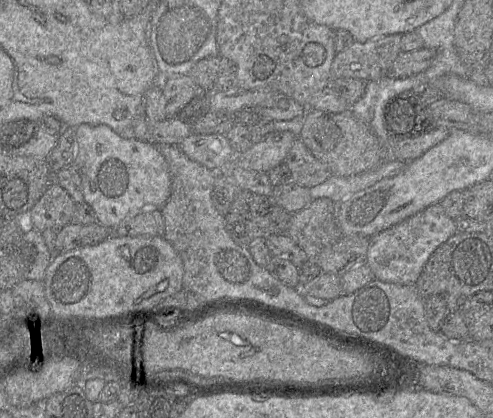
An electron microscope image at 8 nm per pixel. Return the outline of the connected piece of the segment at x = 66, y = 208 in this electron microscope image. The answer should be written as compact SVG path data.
M54 182L30 210L31 222L38 231L47 228L59 230L75 222L75 210L74 200L64 188Z

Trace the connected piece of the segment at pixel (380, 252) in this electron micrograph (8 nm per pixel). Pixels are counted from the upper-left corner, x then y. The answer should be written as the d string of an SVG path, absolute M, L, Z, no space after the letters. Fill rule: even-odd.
M435 203L412 217L370 238L366 264L377 280L401 285L415 285L431 254L457 233L456 222Z

